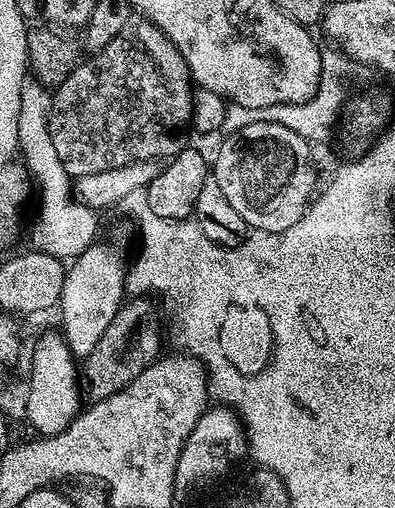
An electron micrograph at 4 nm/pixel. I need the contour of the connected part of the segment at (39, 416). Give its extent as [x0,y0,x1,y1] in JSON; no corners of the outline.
[26,332,80,436]

